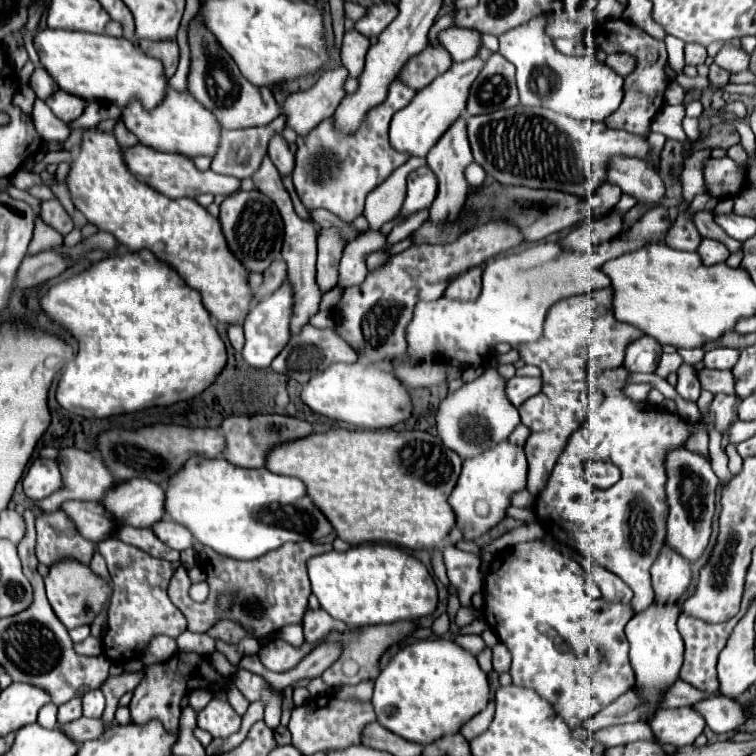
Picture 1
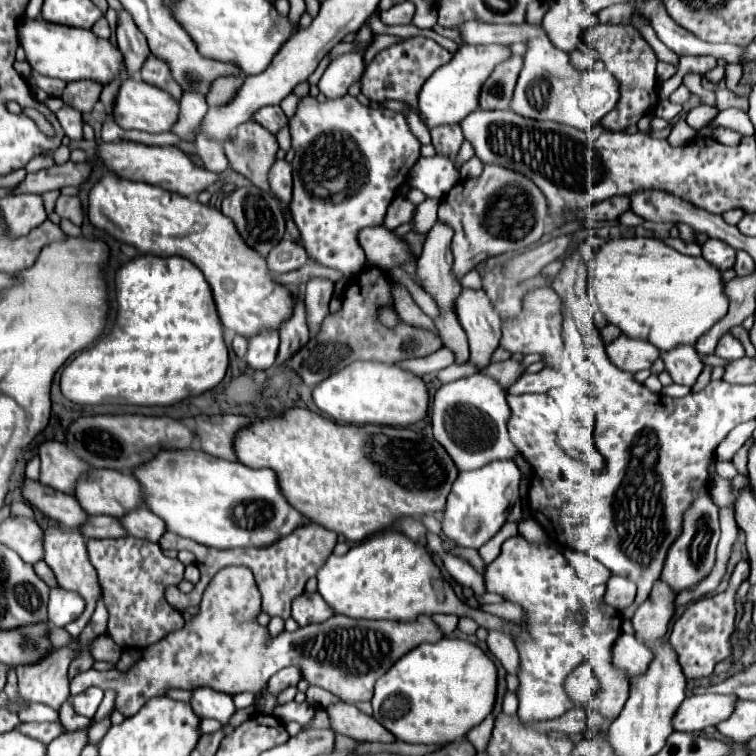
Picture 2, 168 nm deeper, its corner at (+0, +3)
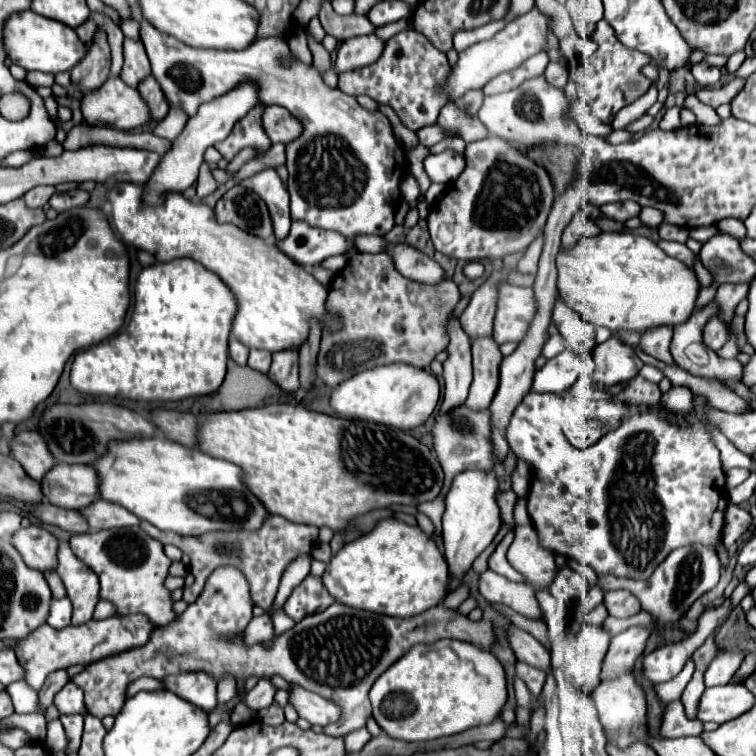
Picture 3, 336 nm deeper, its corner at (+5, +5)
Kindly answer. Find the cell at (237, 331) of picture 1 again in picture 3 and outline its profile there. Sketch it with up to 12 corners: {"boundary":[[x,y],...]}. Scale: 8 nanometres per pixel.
{"boundary":[[235,337],[229,341],[231,359],[247,365],[249,349]]}

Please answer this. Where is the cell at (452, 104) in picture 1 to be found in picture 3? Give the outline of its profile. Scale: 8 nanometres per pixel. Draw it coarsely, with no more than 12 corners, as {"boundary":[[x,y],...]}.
{"boundary":[[537,7],[459,53],[445,81],[455,101],[547,45]]}

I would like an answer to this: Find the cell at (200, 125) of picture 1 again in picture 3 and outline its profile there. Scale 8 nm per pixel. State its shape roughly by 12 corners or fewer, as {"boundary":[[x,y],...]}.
{"boundary":[[119,77],[85,93],[89,125],[151,123],[139,91]]}

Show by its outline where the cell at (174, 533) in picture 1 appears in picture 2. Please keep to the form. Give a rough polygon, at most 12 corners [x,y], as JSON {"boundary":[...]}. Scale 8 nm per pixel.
{"boundary":[[148,507],[122,519],[132,537],[160,543],[166,523]]}

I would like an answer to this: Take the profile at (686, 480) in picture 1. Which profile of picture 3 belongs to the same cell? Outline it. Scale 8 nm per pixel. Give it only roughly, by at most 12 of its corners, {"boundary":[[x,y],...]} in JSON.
{"boundary":[[707,547],[669,553],[649,579],[603,575],[629,589],[657,625],[673,625],[717,585]]}

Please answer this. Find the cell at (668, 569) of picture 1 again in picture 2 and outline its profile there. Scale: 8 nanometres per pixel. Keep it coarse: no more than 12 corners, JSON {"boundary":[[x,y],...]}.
{"boundary":[[654,581],[632,617],[638,639],[666,633],[676,609],[668,583]]}

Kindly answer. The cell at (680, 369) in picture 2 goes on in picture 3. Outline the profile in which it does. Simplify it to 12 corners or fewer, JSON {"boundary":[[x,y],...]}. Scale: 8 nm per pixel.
{"boundary":[[655,327],[641,333],[641,349],[673,363],[669,339],[673,327]]}

